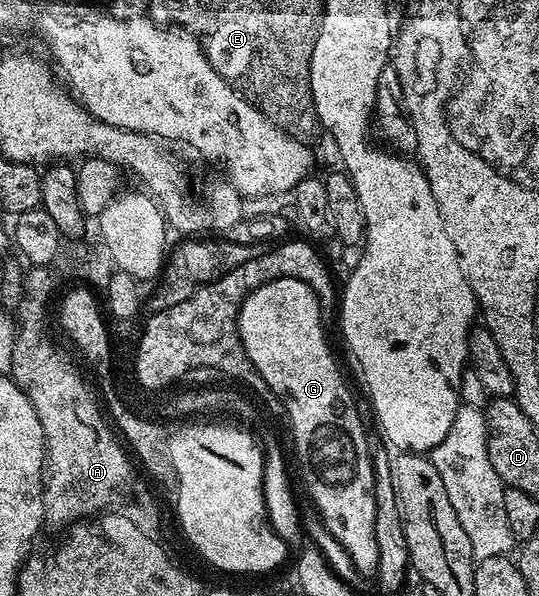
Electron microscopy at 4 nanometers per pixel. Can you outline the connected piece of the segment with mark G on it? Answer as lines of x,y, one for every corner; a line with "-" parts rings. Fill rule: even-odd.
279,277
265,285
259,285
255,291
248,294
240,305
240,311
236,317
236,327
239,330
241,342
245,347
249,361
260,373
274,393
277,399
284,405
287,413
287,424
292,427
292,441
296,444
296,457
300,460
300,473
304,476
304,485
308,488
308,493
312,496
312,501
316,504
316,509
320,512
320,517
324,520
324,525
328,528
328,533
344,548
346,556
352,560
352,565
360,573
375,574
378,567
378,539
374,535
374,519
376,518
376,479
372,476
372,456
368,454
369,434
364,434
364,425
360,422
360,413
356,410
356,401
352,398
352,393
348,390
348,385
344,382
344,377
340,374
340,369
336,366
336,361
332,358
332,353
328,350
328,341
324,338
325,322
320,316
320,304
310,291
306,283
302,283
293,277

